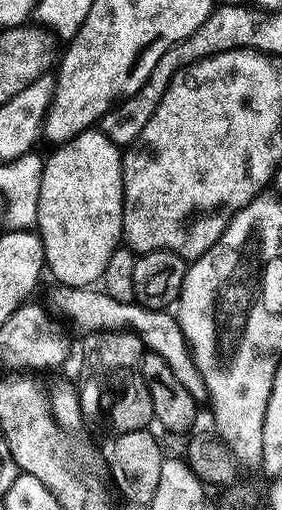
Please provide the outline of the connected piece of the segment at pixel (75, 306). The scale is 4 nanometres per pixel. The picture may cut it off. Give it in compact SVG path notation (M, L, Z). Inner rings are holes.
M62 287L54 297L54 305L81 331L97 331L100 329L130 329L142 340L143 346L149 352L160 355L176 379L188 387L188 395L199 403L207 400L204 379L194 362L194 356L190 353L190 345L184 339L184 331L180 327L177 316L173 312L164 309L145 309L134 301L120 303L112 299L105 291L99 291L94 287Z

